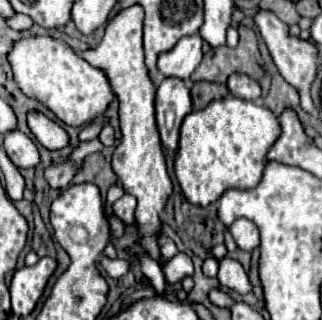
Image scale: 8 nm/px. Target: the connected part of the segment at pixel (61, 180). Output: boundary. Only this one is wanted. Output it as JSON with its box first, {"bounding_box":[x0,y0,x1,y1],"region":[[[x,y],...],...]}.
{"bounding_box":[45,138,103,189],"region":[[[95,138],[88,142],[82,142],[77,149],[71,151],[71,155],[61,161],[61,163],[51,163],[47,169],[45,169],[45,177],[49,181],[49,185],[53,189],[67,189],[73,175],[83,167],[83,159],[93,153],[93,151],[101,151],[103,144],[98,138]]]}

